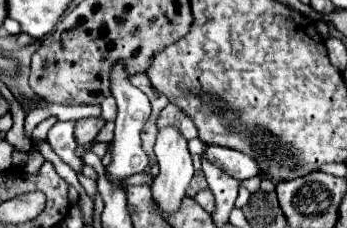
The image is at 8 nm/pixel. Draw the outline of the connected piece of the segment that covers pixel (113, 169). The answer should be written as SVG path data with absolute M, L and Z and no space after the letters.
M115 63L113 65L113 71L111 71L111 93L117 99L119 113L117 113L117 119L115 119L115 137L113 137L111 145L109 145L109 149L111 149L111 163L107 165L105 173L107 173L107 181L113 187L121 187L127 177L145 171L145 167L149 165L149 159L147 159L145 151L141 149L139 133L141 133L149 113L151 113L151 105L149 105L149 99L145 97L145 93L141 93L137 87L131 85L129 75L125 73L123 63Z

